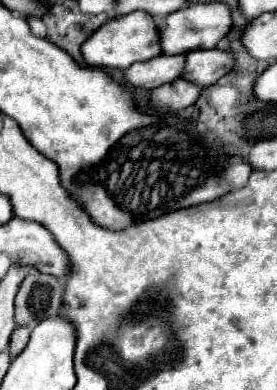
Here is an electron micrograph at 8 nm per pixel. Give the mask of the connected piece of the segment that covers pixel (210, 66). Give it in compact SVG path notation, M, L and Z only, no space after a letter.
M193 50L187 52L187 64L183 70L183 78L199 84L199 86L211 86L229 70L233 70L235 58L231 58L229 50Z

